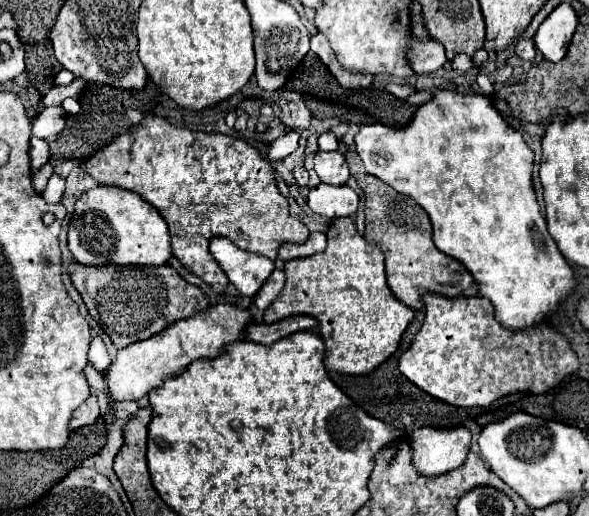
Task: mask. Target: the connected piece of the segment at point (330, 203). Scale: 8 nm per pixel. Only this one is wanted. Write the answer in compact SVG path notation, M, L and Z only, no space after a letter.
M319 183L309 189L307 205L311 207L311 211L319 215L335 219L343 215L355 215L359 205L359 195L349 185Z

